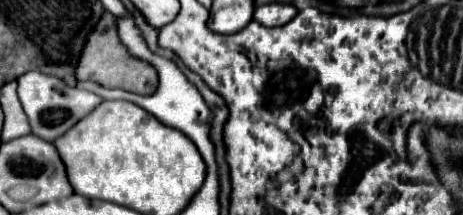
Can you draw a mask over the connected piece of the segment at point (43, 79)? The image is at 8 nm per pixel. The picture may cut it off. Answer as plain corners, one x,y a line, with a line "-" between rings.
28,72
28,74
20,76
18,98
22,102
22,108
28,116
28,120
30,120
32,134
46,138
48,142
54,142
56,138
66,134
76,122
80,122
80,118
90,114
102,102
100,96
96,96
88,90
72,88
64,80
60,80
56,76
46,76
40,72

